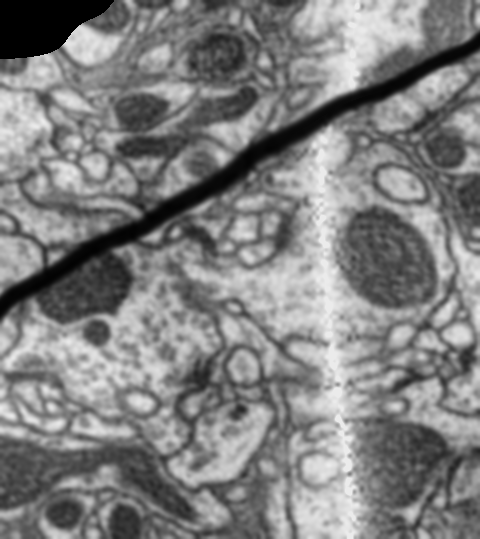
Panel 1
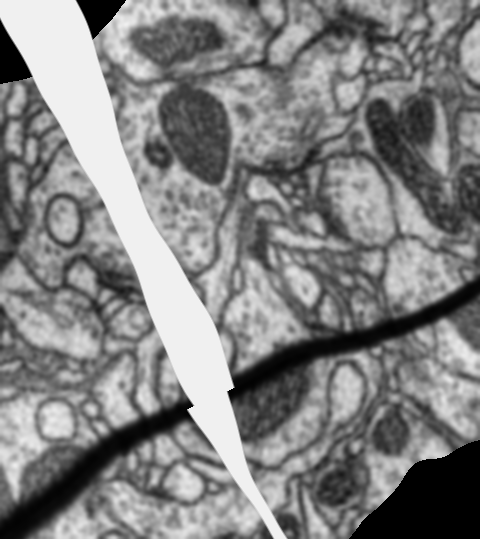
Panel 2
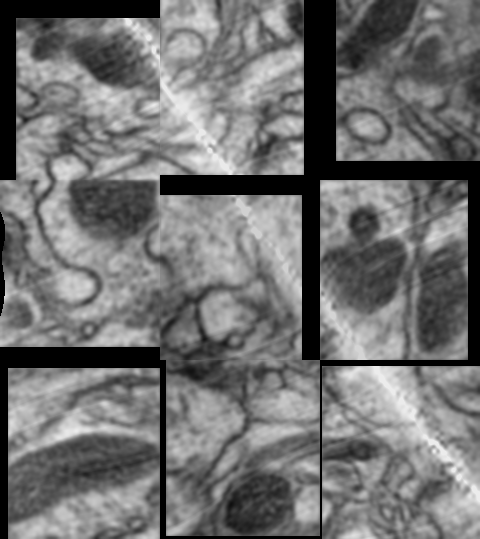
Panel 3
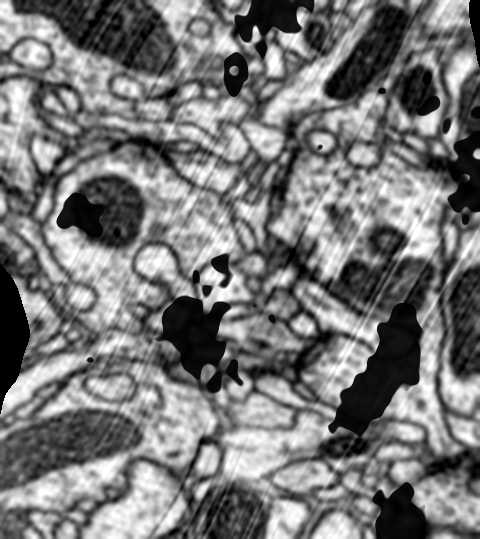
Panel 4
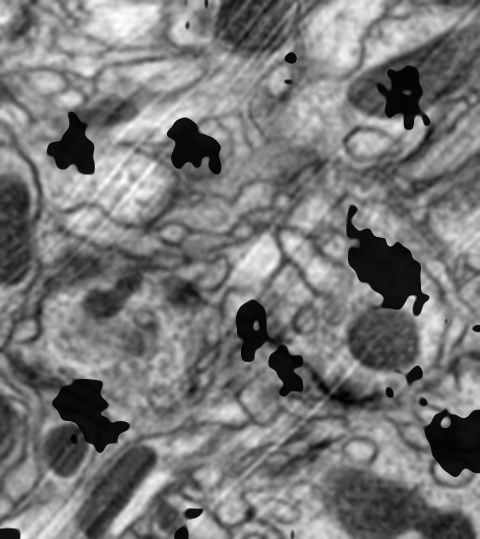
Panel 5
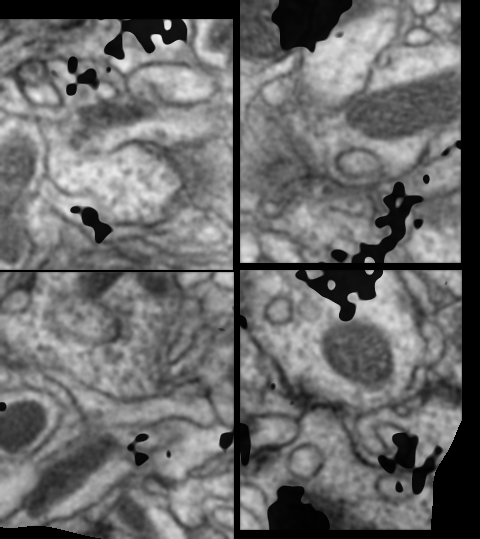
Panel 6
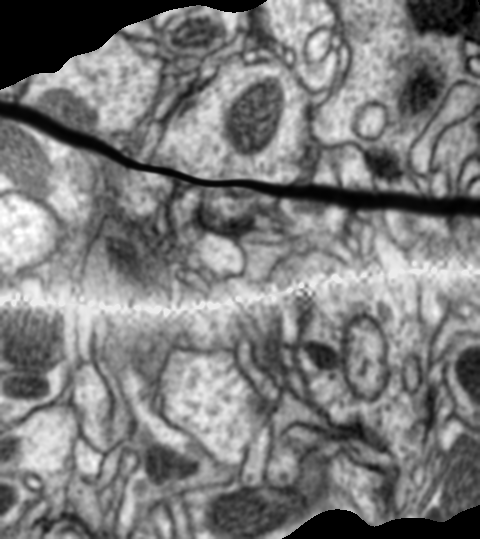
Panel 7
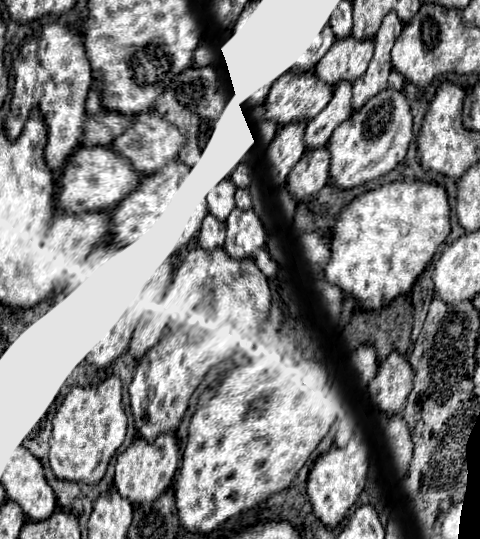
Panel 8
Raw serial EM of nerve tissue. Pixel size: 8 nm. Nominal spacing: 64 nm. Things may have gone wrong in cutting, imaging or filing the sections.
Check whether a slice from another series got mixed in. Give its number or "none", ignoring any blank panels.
8

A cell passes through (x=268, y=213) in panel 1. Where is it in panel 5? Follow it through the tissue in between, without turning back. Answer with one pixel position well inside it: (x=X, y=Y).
(x=310, y=213)

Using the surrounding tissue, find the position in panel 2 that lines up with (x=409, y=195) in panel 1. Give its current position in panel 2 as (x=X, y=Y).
(x=337, y=407)

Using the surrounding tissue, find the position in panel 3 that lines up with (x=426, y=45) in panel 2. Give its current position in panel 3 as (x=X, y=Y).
(x=396, y=515)

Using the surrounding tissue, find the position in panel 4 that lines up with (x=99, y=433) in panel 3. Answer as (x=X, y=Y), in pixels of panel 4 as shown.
(x=83, y=409)

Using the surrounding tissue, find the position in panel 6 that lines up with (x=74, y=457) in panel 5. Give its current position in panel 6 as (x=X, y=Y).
(x=28, y=435)

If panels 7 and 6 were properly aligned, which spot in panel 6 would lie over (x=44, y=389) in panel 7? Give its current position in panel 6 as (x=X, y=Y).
(x=209, y=45)

